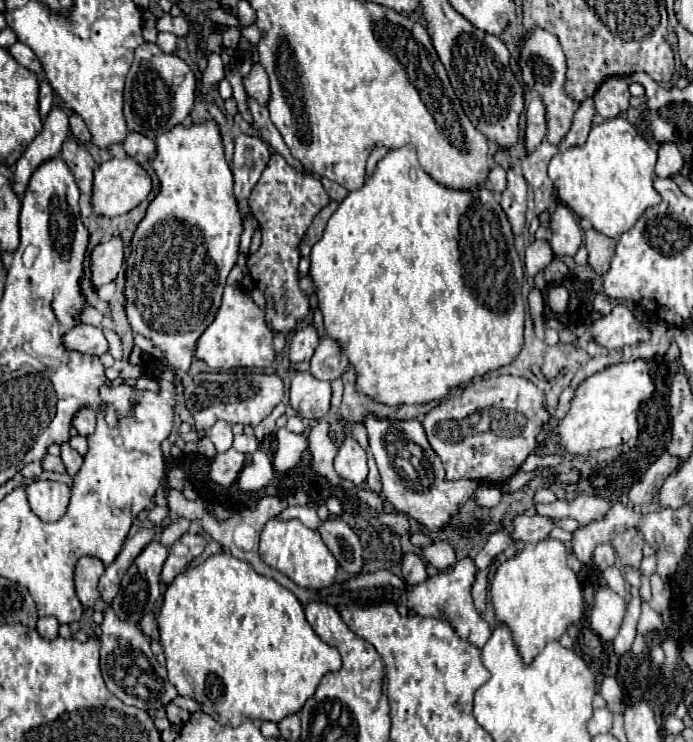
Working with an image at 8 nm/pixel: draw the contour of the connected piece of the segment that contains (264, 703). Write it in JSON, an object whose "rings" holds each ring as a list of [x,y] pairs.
{"rings":[[[221,552],[221,554],[213,554],[211,558],[207,558],[203,564],[185,570],[183,574],[179,574],[167,588],[165,596],[163,596],[163,606],[159,612],[159,640],[165,648],[165,658],[167,658],[167,670],[169,670],[169,682],[175,684],[177,692],[183,696],[193,698],[195,702],[199,702],[203,706],[203,712],[207,712],[209,716],[213,716],[221,726],[239,726],[245,720],[269,720],[269,722],[281,722],[283,718],[297,714],[303,704],[315,694],[321,678],[329,672],[337,672],[341,668],[341,656],[339,652],[325,644],[309,626],[309,622],[305,620],[305,612],[301,602],[297,600],[297,596],[293,592],[289,592],[287,588],[283,588],[279,582],[275,582],[273,578],[261,576],[257,574],[247,562],[231,556],[229,552]]]}

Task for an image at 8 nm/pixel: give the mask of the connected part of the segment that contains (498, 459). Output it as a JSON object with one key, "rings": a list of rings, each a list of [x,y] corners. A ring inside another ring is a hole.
{"rings":[[[499,370],[475,377],[459,396],[439,402],[423,420],[427,440],[443,460],[447,480],[507,480],[535,450],[537,434],[549,422],[545,394],[527,378],[499,374]]]}

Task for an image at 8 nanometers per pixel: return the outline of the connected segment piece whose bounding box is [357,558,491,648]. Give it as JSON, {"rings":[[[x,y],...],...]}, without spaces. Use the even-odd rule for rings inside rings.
{"rings":[[[461,558],[451,572],[443,572],[443,574],[437,574],[433,578],[429,578],[427,582],[423,584],[417,584],[417,586],[409,586],[409,592],[399,592],[395,588],[379,588],[375,592],[361,592],[357,594],[359,600],[365,604],[369,598],[373,596],[389,596],[393,598],[395,602],[403,600],[403,604],[407,604],[411,610],[415,610],[419,616],[427,616],[427,618],[439,618],[439,620],[445,620],[453,626],[453,630],[457,632],[457,636],[461,636],[461,640],[481,648],[487,638],[491,636],[491,630],[489,630],[489,624],[479,616],[479,612],[475,610],[473,606],[473,600],[471,600],[471,586],[473,586],[473,580],[475,580],[475,574],[477,574],[477,568],[475,568],[475,562],[471,558]]]}

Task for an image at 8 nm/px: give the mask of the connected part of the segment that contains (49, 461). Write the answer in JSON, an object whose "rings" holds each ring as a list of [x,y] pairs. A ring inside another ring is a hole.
{"rings":[[[47,454],[45,460],[41,460],[41,464],[43,464],[43,470],[51,470],[51,472],[59,472],[59,474],[67,474],[67,470],[65,470],[65,466],[63,466],[63,462],[61,462],[59,456],[51,456],[51,454]]]}

